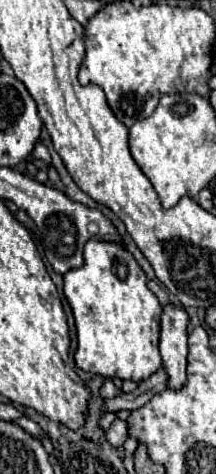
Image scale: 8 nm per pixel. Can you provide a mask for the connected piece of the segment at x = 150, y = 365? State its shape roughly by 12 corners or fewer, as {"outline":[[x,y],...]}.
{"outline":[[89,239],[63,281],[79,369],[161,369],[163,307],[127,247]]}

